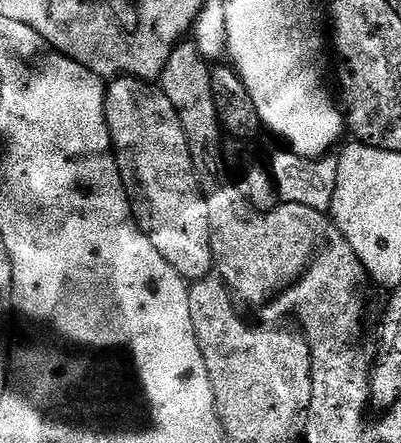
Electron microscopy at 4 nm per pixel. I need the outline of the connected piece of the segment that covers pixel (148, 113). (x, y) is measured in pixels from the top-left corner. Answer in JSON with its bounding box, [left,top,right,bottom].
[104,76,213,284]

